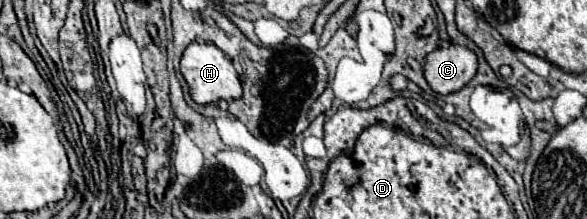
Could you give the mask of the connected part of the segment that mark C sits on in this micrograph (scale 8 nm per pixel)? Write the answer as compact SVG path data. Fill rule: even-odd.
M461 45L435 49L433 53L427 55L427 61L425 61L425 79L431 85L431 89L441 95L449 95L463 89L475 77L475 73L477 73L477 55L469 47L461 47Z

